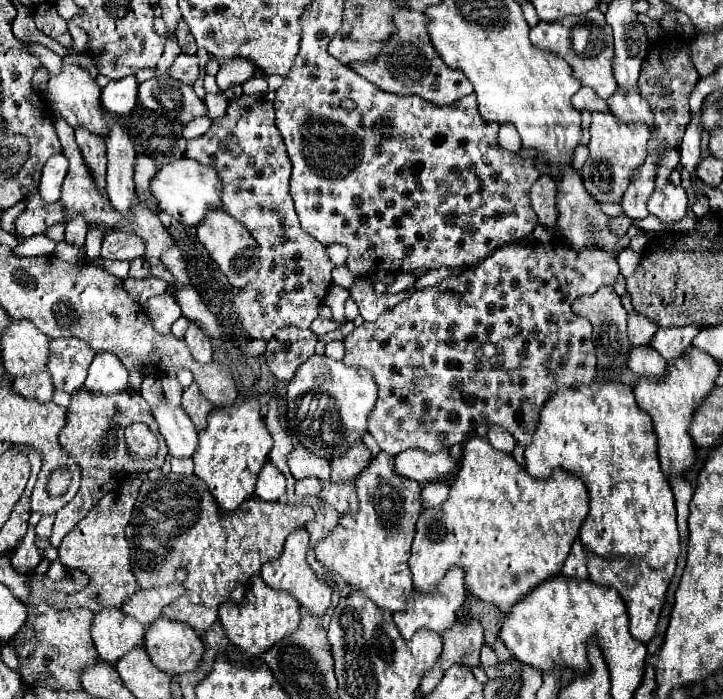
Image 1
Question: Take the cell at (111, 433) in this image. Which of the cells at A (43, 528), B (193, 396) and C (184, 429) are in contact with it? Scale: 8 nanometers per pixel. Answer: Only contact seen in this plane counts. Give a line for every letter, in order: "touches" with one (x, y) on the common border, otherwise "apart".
A: touches (52, 526)
B: apart
C: touches (158, 429)

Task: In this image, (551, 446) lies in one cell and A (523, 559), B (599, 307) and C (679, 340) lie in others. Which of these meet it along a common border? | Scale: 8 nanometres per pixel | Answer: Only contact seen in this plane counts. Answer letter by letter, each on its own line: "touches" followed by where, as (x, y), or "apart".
A: touches (572, 474)
B: touches (615, 380)
C: apart

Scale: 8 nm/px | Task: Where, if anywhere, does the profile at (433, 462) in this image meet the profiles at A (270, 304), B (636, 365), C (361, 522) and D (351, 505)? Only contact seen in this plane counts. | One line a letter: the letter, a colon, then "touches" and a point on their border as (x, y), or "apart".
A: apart
B: apart
C: touches (402, 475)
D: apart

